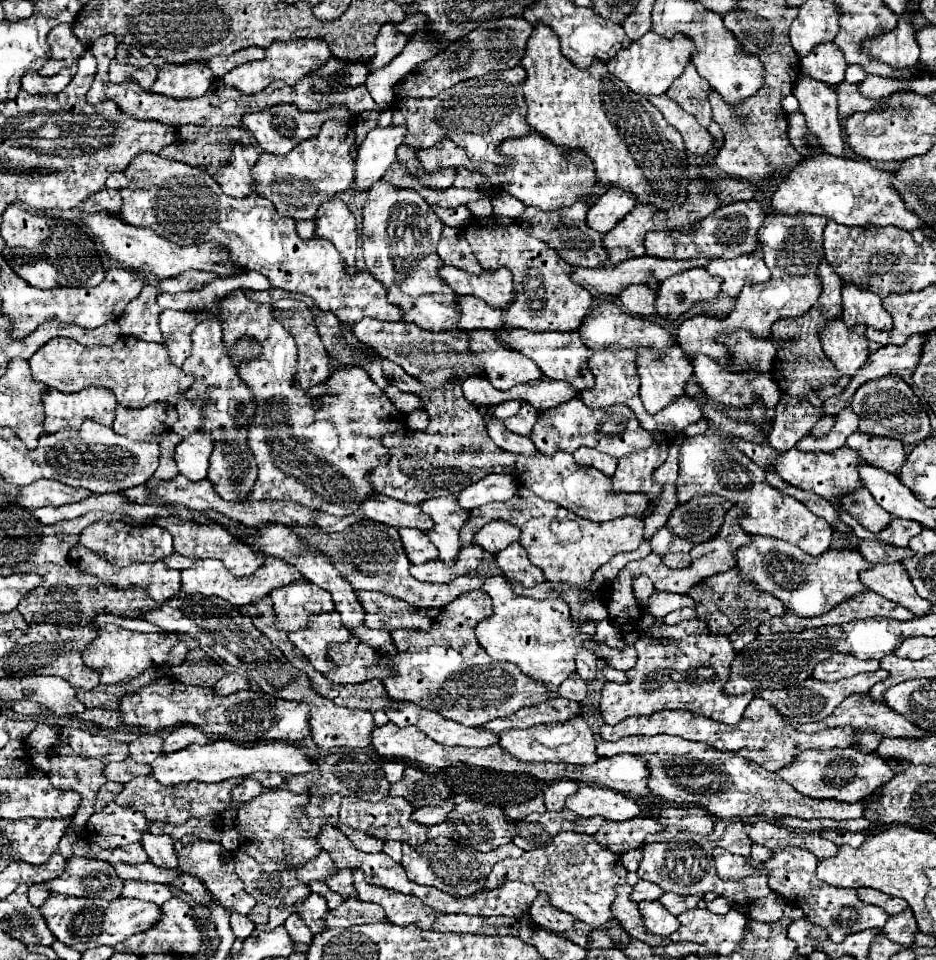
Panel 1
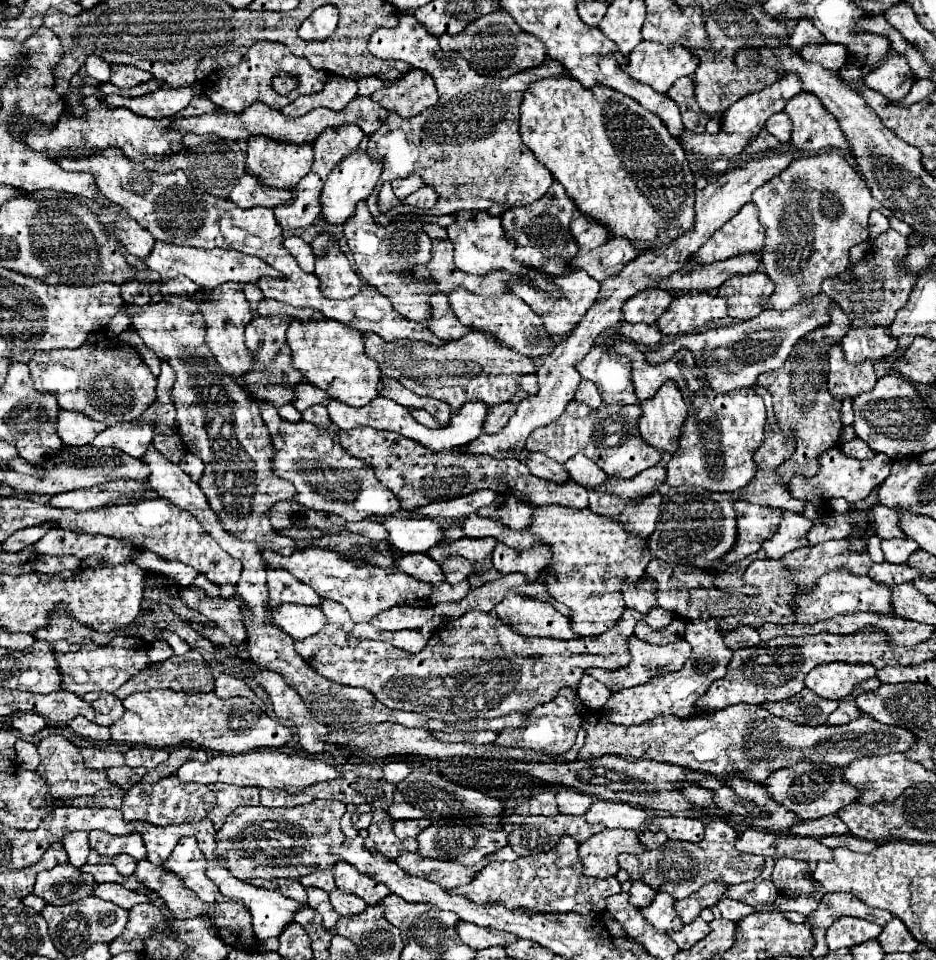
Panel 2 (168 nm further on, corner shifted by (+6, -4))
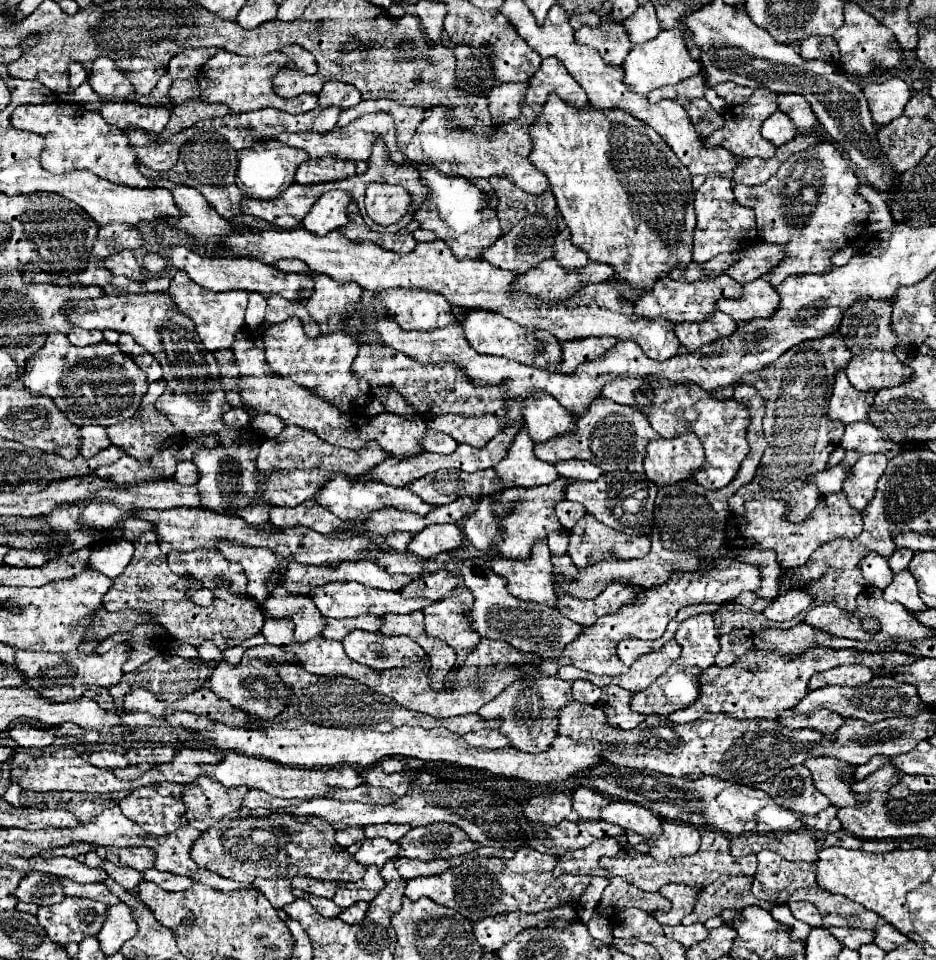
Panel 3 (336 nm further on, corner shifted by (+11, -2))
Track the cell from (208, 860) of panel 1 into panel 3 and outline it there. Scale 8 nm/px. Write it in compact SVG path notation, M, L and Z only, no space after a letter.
M148 869L142 873L146 881L152 881L156 885L160 885L164 891L184 891L190 887L192 879L188 877L180 877L180 875L172 875L172 873L162 873L158 869Z

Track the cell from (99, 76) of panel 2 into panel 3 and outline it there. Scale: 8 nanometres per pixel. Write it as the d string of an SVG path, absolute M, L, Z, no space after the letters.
M100 57L100 59L94 61L88 83L92 85L94 93L98 93L100 97L106 97L106 95L126 97L126 95L134 93L134 87L130 83L130 79L108 57Z

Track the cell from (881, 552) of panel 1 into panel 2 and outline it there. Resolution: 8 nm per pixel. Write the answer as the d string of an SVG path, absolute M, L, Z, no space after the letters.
M875 563L869 573L867 573L871 579L883 583L883 585L895 585L895 583L903 583L903 581L913 581L917 577L917 569L913 569L911 565L903 563L903 565L897 565L897 563Z

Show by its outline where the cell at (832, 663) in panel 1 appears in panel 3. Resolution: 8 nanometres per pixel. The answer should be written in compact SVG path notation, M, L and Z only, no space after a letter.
M862 663L840 665L840 667L834 667L834 669L812 675L810 681L808 681L808 689L820 689L820 687L826 687L826 685L856 687L856 685L868 683L868 679L872 679L872 677L874 677L872 671Z

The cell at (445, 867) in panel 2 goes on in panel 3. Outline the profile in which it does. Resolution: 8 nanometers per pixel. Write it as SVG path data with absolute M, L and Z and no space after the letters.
M394 859L394 865L402 879L414 879L418 875L436 875L450 869L450 861L434 859L434 861L420 861L420 859Z

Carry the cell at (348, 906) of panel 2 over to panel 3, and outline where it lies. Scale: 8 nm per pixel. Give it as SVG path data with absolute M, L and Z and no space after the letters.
M356 903L352 905L348 911L342 911L338 917L348 923L348 925L356 925L356 923L362 923L364 917L366 917L366 911L368 911L368 903Z

